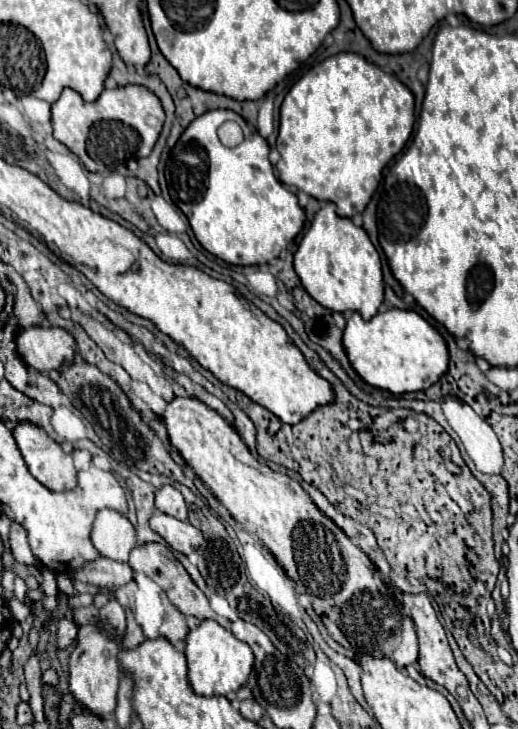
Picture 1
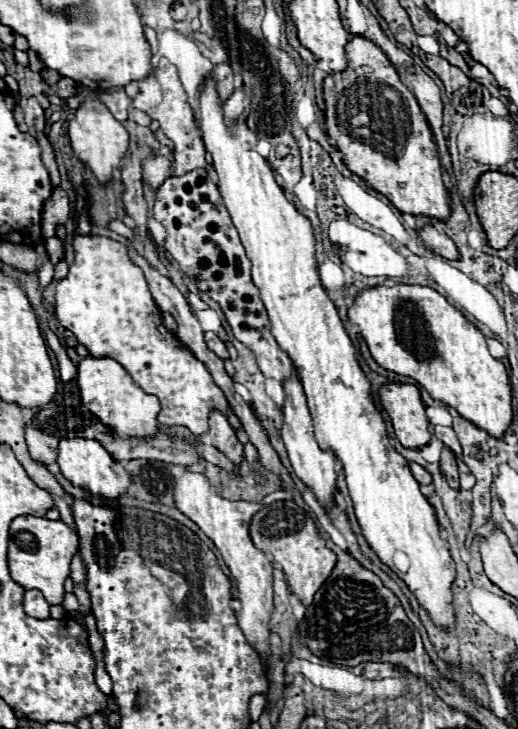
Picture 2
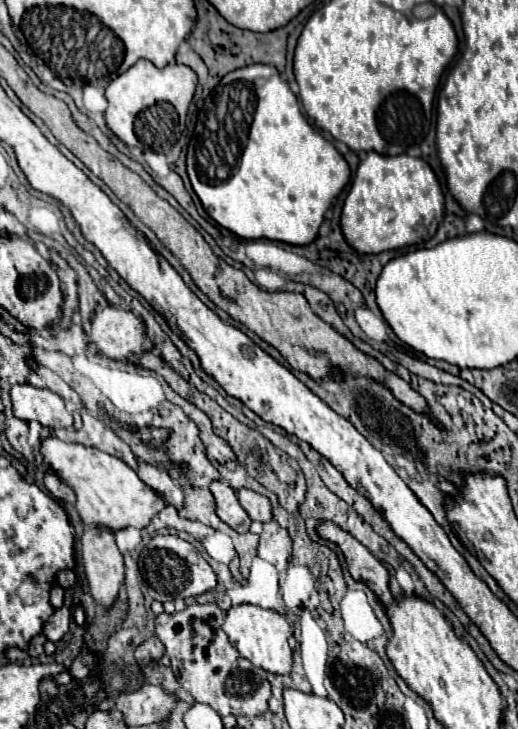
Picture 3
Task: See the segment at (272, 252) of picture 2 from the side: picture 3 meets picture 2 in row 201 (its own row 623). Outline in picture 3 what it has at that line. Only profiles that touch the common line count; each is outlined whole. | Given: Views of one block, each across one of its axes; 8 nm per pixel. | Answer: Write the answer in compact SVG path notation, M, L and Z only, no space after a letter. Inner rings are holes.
M240 604L226 612L226 620L222 630L230 638L230 644L238 650L238 654L250 660L254 666L272 672L272 674L290 674L292 670L292 648L288 644L288 636L292 636L290 624L286 616L266 610L252 604Z

